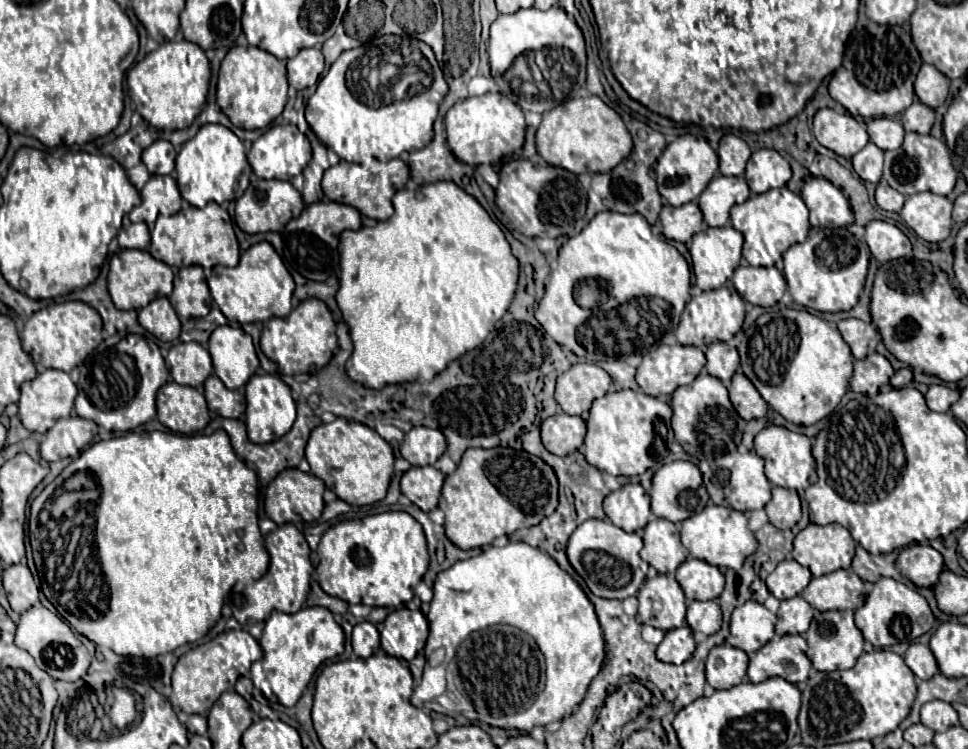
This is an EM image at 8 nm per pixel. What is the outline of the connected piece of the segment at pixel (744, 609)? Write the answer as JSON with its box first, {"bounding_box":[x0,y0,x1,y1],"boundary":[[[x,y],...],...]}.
{"bounding_box":[730,601,776,653],"boundary":[[[746,601],[732,611],[730,619],[730,645],[754,653],[774,637],[776,615],[772,615],[762,603]]]}

